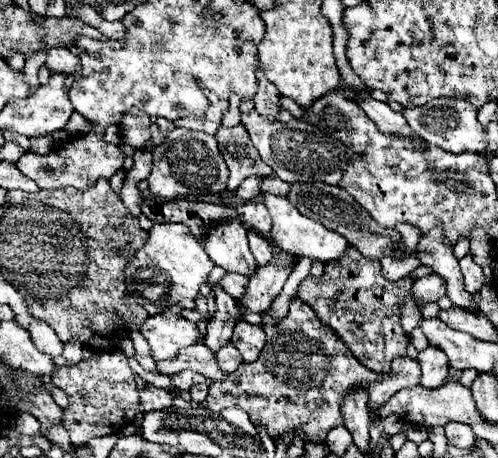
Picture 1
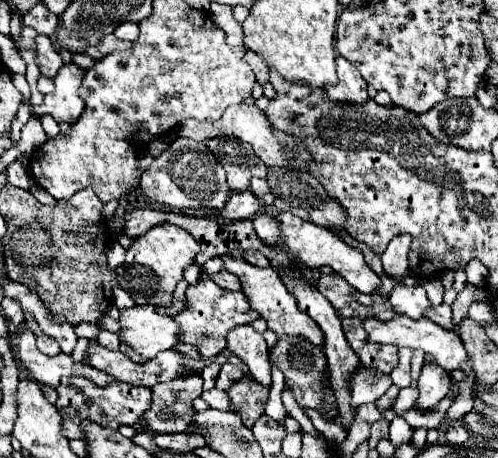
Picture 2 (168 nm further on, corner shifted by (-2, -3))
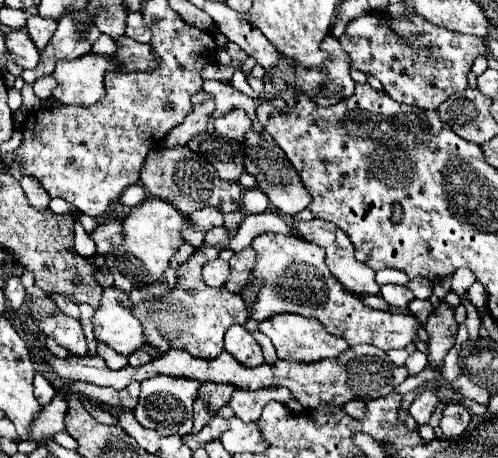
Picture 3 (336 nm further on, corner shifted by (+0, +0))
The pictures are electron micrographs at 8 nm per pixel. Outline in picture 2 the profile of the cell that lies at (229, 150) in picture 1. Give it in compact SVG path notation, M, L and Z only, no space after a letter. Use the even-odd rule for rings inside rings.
M215 137L207 141L207 147L227 171L231 191L247 191L251 177L267 177L267 165L251 151L247 143L241 143L239 139Z

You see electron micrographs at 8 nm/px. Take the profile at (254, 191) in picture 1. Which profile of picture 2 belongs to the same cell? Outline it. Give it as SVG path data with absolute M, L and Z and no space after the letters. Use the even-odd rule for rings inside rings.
M239 191L233 193L227 205L221 209L221 217L229 221L241 221L241 219L251 219L261 211L259 199L251 191Z

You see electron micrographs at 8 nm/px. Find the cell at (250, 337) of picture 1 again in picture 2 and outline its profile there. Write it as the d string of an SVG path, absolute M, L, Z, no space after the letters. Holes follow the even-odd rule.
M251 325L235 327L227 333L227 349L237 355L251 371L251 375L265 387L271 387L271 363L267 343Z

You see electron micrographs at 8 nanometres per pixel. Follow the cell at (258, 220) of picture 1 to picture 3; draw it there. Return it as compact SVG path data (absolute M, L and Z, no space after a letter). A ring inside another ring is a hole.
M265 232L259 234L251 246L257 252L257 268L253 268L251 276L265 280L265 288L259 292L253 314L245 324L249 332L257 328L259 320L275 316L277 312L293 312L317 318L329 332L341 336L349 346L371 344L387 352L393 348L405 348L417 338L417 330L423 328L423 324L411 314L391 314L387 310L365 306L359 296L347 292L333 278L325 266L325 252L315 248L315 244L303 242L299 236Z

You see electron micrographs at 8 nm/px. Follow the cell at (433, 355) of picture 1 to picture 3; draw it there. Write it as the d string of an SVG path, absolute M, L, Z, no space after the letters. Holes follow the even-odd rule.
M425 388L423 392L417 394L417 398L413 400L413 404L409 406L409 414L415 418L415 422L419 426L427 424L431 414L435 412L437 404L439 404L439 394L437 394L437 388Z

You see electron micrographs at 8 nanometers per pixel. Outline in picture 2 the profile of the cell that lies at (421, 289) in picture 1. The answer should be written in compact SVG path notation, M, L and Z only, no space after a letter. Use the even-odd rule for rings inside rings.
M397 283L393 287L393 291L389 293L389 303L397 313L407 315L411 319L419 319L423 315L423 311L427 307L431 307L427 293L421 285L407 287L407 285L401 285L401 283Z

